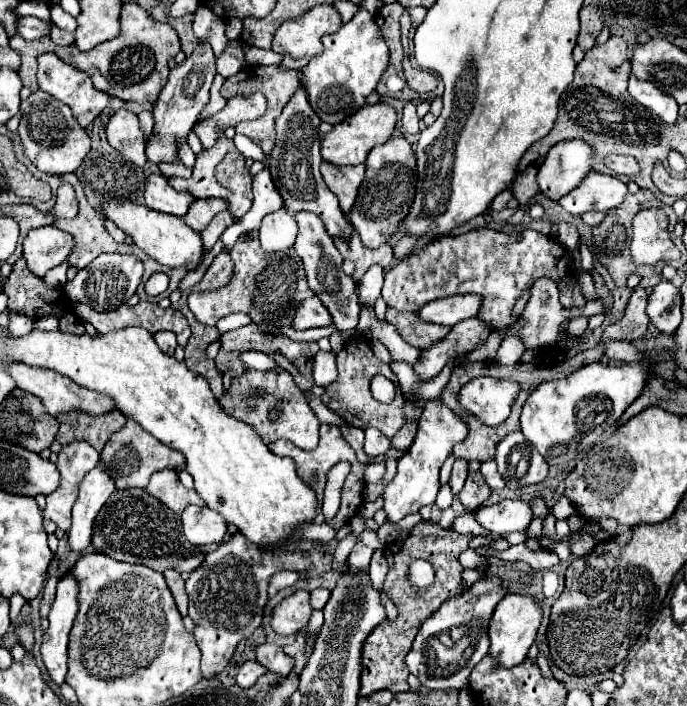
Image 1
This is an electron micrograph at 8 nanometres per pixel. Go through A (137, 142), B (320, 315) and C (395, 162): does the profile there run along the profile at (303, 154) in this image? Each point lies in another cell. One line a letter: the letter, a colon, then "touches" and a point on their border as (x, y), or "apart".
A: apart
B: apart
C: touches (350, 222)

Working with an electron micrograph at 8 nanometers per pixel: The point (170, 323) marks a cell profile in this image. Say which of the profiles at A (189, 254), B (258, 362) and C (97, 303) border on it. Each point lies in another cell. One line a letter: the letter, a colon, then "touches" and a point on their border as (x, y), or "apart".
A: apart
B: apart
C: touches (99, 311)

